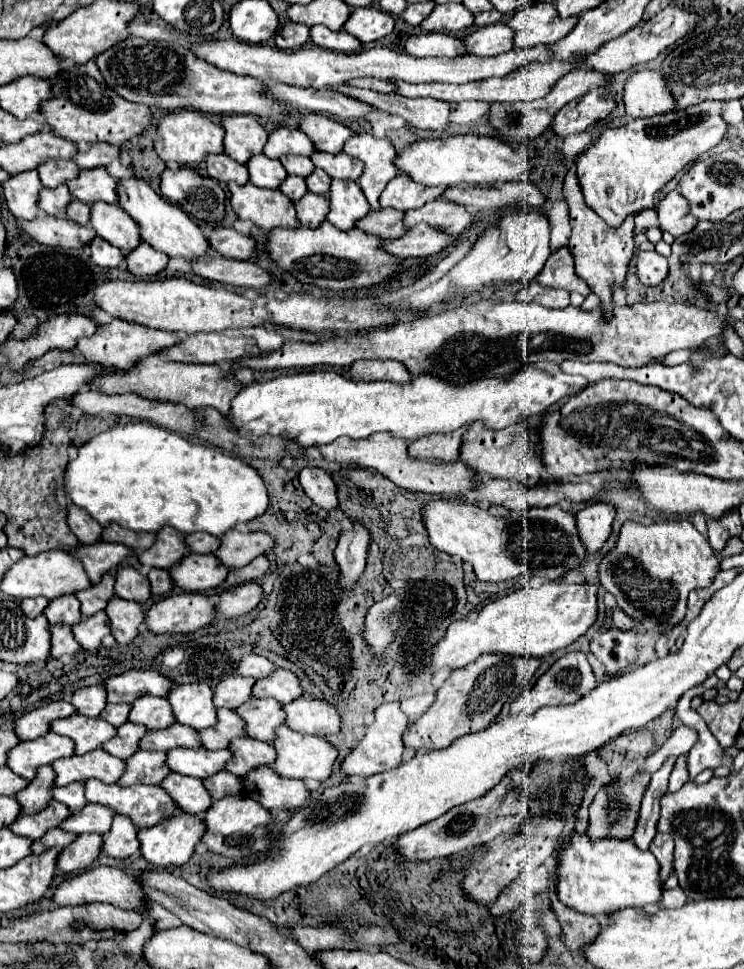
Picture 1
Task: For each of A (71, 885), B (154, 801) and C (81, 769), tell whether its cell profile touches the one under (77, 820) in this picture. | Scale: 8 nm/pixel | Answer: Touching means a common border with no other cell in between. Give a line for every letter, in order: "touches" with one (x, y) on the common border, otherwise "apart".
A: apart
B: touches (103, 805)
C: apart

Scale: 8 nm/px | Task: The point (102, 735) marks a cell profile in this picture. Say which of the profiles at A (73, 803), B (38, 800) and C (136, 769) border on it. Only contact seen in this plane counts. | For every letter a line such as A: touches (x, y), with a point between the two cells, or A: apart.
A: apart
B: apart
C: apart

